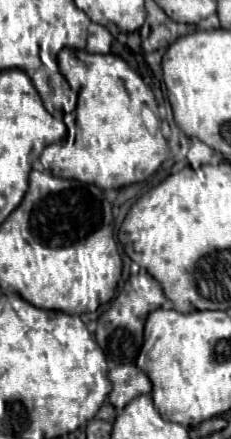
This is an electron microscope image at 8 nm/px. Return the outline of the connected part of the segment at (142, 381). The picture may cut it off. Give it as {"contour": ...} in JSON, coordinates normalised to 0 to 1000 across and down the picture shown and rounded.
{"contour":[[[584,831],[489,836],[472,845],[472,868],[489,877],[489,886],[472,895],[472,913],[506,936],[524,936],[593,900],[654,895],[645,859],[619,845],[602,845]]]}

